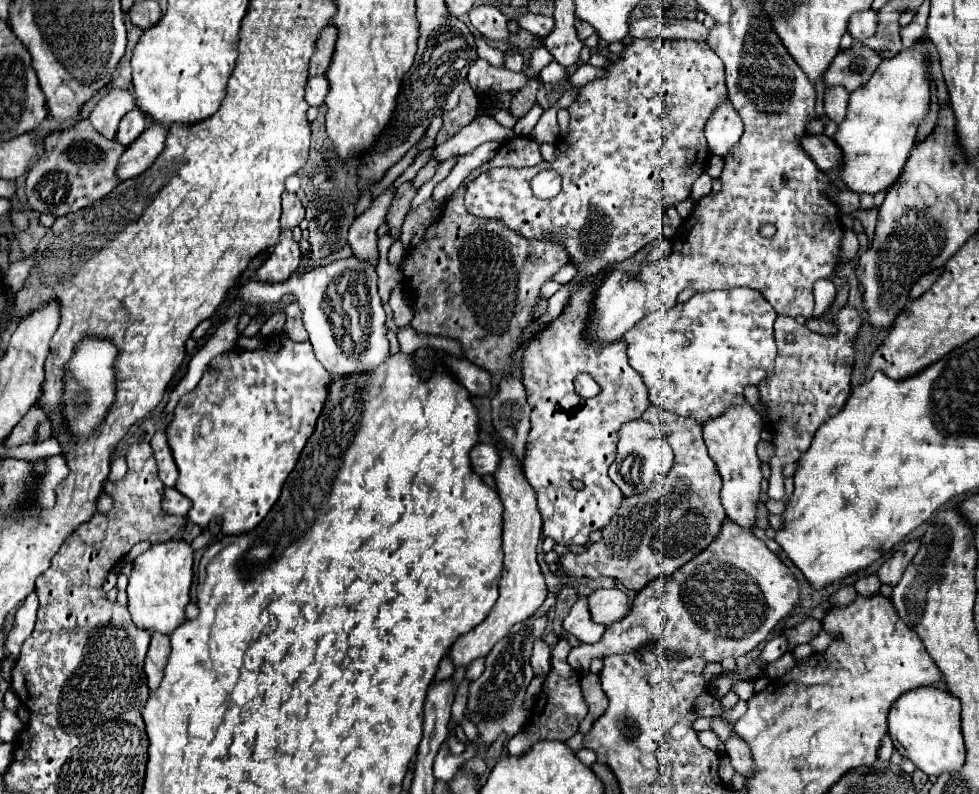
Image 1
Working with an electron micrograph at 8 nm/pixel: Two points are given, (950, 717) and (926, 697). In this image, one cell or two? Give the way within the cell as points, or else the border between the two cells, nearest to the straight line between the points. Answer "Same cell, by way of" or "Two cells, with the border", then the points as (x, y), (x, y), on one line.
Same cell, by way of (926, 698)

